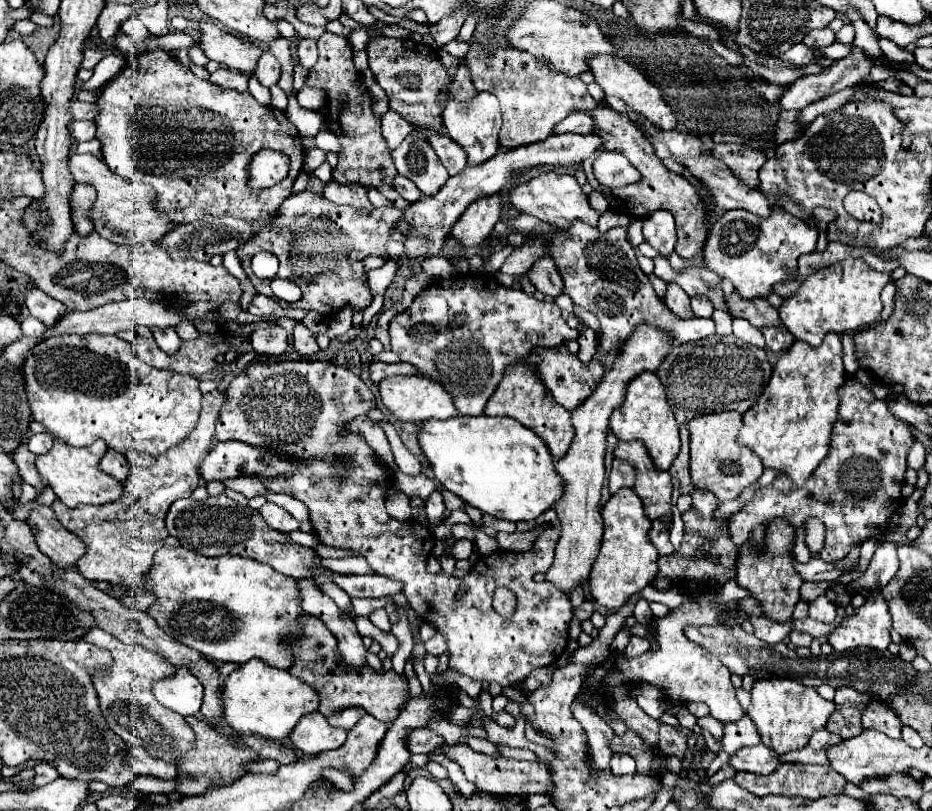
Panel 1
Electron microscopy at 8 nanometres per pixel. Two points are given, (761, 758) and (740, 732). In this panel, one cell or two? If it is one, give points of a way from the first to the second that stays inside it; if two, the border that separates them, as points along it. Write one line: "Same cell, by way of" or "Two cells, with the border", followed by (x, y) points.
Two cells, with the border (731, 756), (738, 749), (740, 749), (740, 747), (759, 745), (761, 742)

